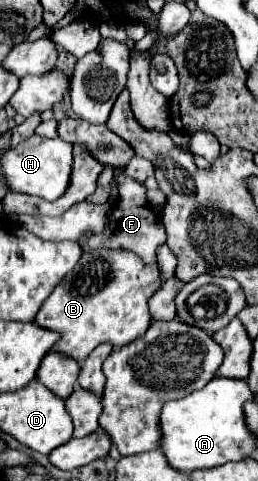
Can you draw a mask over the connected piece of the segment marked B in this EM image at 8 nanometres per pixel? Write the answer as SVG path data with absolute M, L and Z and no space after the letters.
M101 247L83 251L75 269L69 271L61 285L47 297L35 323L61 333L61 341L53 351L83 363L99 343L111 343L119 349L141 337L153 321L147 303L161 285L163 277L159 265L145 265L141 257L127 249Z

